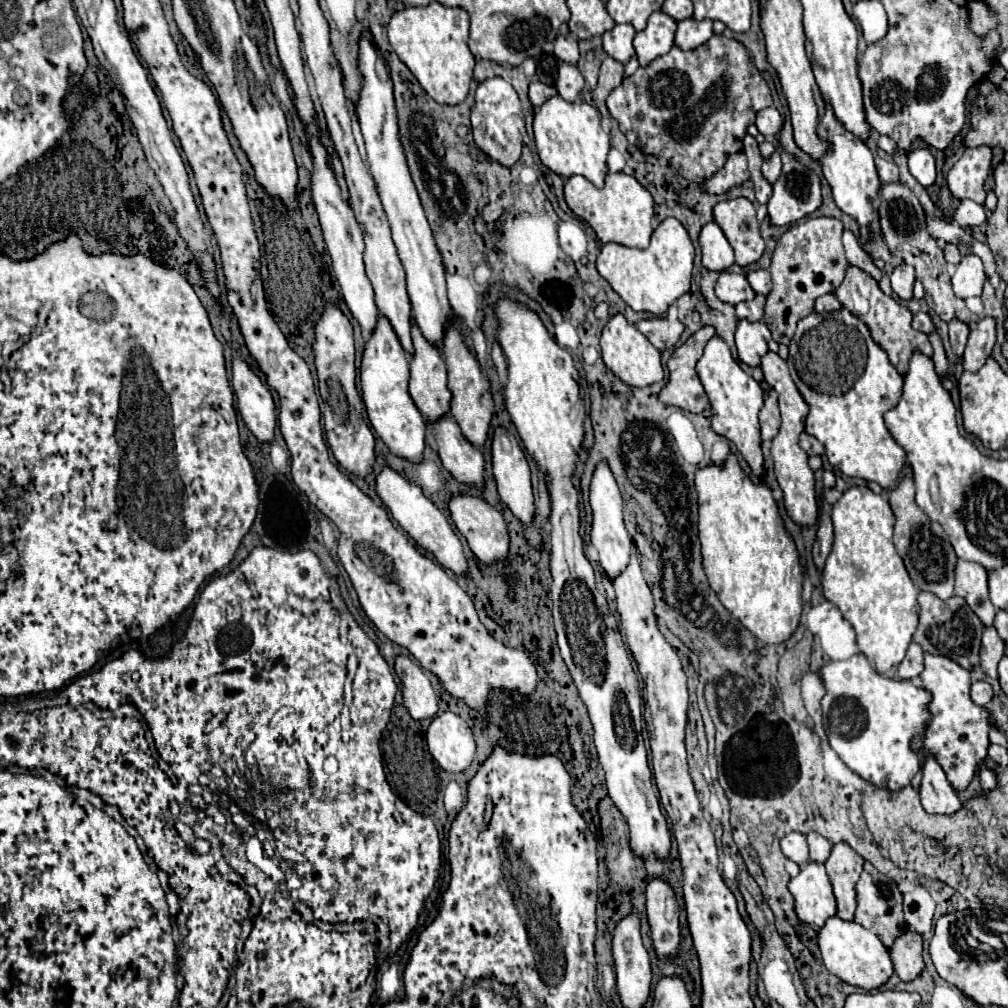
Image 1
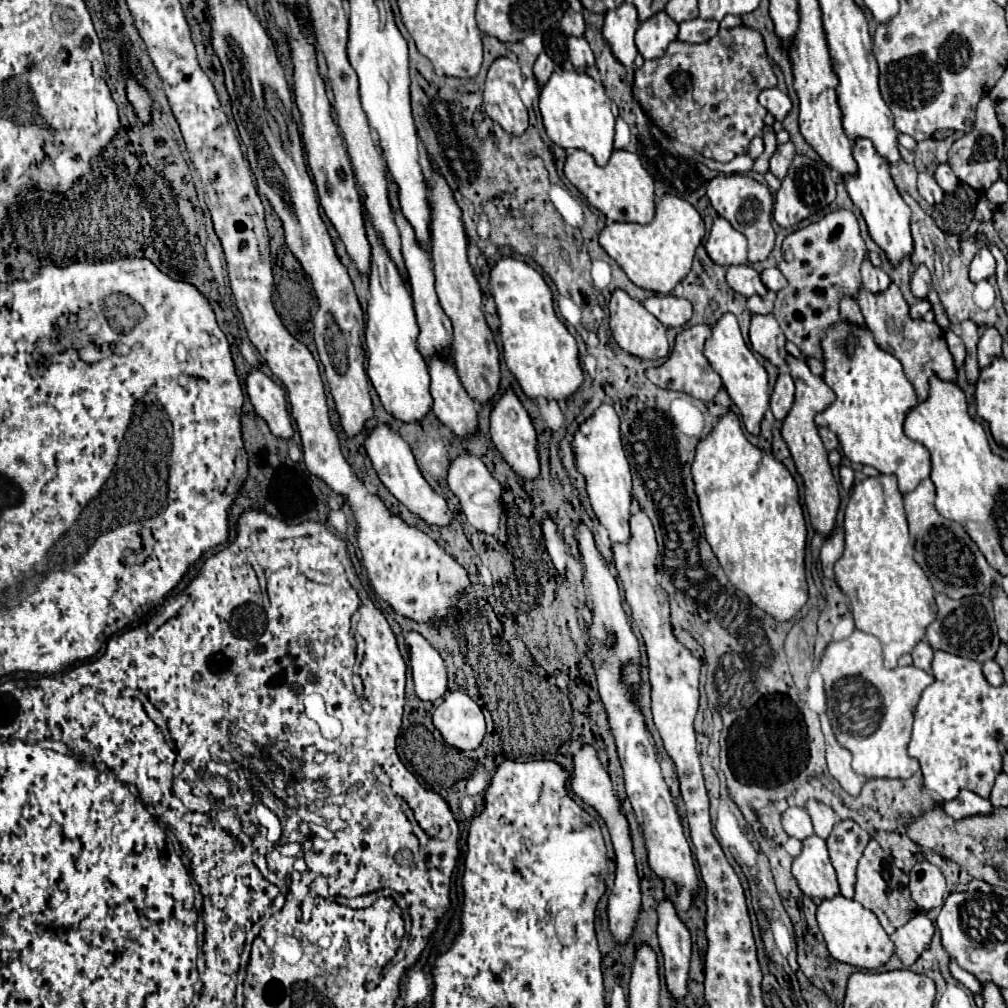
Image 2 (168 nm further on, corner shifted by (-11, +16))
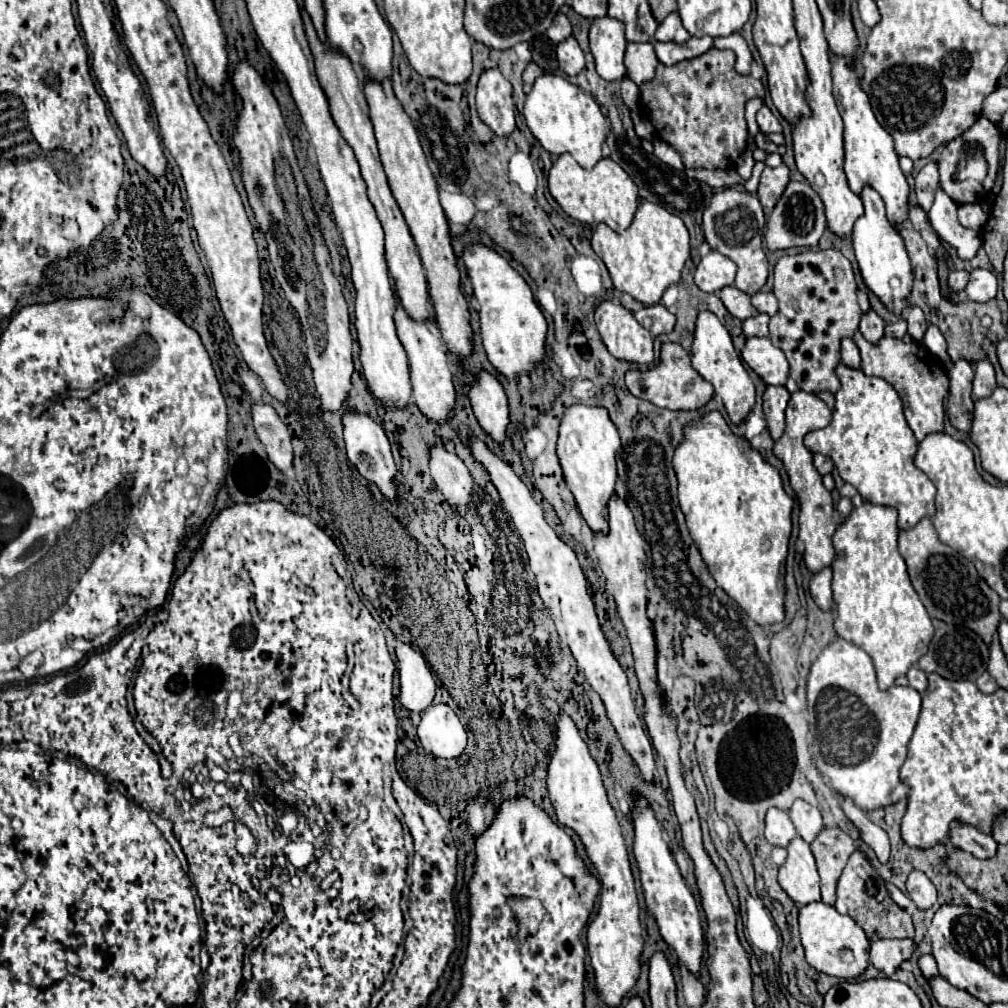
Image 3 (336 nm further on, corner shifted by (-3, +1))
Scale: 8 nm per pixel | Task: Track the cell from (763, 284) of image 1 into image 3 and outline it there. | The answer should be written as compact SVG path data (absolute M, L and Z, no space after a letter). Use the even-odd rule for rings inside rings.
M756 293L754 297L752 297L752 305L760 311L760 313L766 313L766 315L776 315L776 311L778 311L778 301L776 301L776 297L774 297L774 293Z

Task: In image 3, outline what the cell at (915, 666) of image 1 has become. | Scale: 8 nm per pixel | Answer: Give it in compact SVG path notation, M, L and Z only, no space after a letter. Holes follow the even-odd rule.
M912 667L910 671L908 671L908 681L910 681L910 687L912 689L916 689L918 693L924 693L926 691L926 687L928 687L928 681L926 681L926 673L922 671L922 669L918 669L918 667Z

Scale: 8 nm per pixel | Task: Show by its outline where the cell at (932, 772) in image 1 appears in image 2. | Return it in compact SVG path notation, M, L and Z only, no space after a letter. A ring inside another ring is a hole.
M964 788L964 792L958 794L956 800L942 802L942 808L954 820L960 820L960 818L966 818L966 816L974 816L974 814L990 814L992 812L992 804L990 804L988 798L976 796L974 792L968 792L966 788Z

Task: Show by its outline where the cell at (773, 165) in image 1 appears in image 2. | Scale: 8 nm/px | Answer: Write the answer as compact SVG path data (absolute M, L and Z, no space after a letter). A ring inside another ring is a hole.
M786 142L786 144L780 144L774 152L774 156L770 158L770 172L776 176L776 178L784 178L786 172L788 172L788 166L792 164L792 158L794 158L796 150L794 150L794 144L792 142Z

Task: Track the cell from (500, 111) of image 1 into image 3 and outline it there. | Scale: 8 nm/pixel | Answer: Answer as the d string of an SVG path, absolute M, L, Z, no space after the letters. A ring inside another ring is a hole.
M486 69L480 75L476 91L476 109L480 119L500 137L508 137L514 127L512 85L498 69Z

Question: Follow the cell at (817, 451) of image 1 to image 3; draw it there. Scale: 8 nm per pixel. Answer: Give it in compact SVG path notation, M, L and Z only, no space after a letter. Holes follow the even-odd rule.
M814 453L812 463L814 463L814 467L816 467L816 471L818 471L820 475L828 475L828 473L832 473L832 469L834 469L832 459L826 457L826 455L820 455L820 453Z

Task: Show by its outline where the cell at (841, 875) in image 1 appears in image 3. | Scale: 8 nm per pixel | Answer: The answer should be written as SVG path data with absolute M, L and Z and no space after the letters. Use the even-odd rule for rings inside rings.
M824 827L820 835L810 843L810 847L816 857L816 867L820 873L822 903L834 905L838 877L856 847L850 835L838 827Z

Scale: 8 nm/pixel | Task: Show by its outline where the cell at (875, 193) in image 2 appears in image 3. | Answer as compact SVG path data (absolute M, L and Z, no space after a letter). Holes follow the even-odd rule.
M866 187L862 191L862 203L864 203L864 215L854 223L854 233L852 233L854 253L856 253L862 281L884 303L884 307L890 313L902 315L902 307L904 307L902 301L910 295L912 283L914 283L914 273L910 267L904 241L896 231L896 227L888 223L884 213L884 203L876 191Z

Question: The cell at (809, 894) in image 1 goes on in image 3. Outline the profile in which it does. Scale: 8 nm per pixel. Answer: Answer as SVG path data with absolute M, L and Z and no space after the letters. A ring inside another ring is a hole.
M796 837L786 847L786 851L788 857L778 871L778 883L782 889L798 907L820 901L820 877L810 845L804 839Z

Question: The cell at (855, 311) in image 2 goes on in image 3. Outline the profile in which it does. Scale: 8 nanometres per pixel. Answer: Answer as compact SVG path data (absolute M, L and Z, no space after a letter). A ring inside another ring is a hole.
M852 339L842 341L842 363L846 367L860 369L860 353L858 353L858 347L856 347L856 343Z

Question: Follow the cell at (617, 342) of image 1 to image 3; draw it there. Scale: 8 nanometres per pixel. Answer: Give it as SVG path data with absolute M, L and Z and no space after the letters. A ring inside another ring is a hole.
M602 301L596 307L594 323L606 349L616 359L644 365L650 365L654 361L652 333L644 329L620 303Z

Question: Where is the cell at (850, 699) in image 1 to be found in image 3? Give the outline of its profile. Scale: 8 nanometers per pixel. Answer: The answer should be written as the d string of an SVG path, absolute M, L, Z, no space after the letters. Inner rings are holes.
M838 639L824 647L818 661L812 663L808 675L808 705L812 703L816 713L816 729L820 737L822 761L818 763L820 775L828 779L828 785L840 795L850 797L856 807L864 811L880 809L906 799L908 785L904 785L898 777L898 771L906 759L908 741L918 721L920 713L920 693L912 687L890 687L888 691L880 691L876 685L876 673L872 659L868 653L854 643Z

